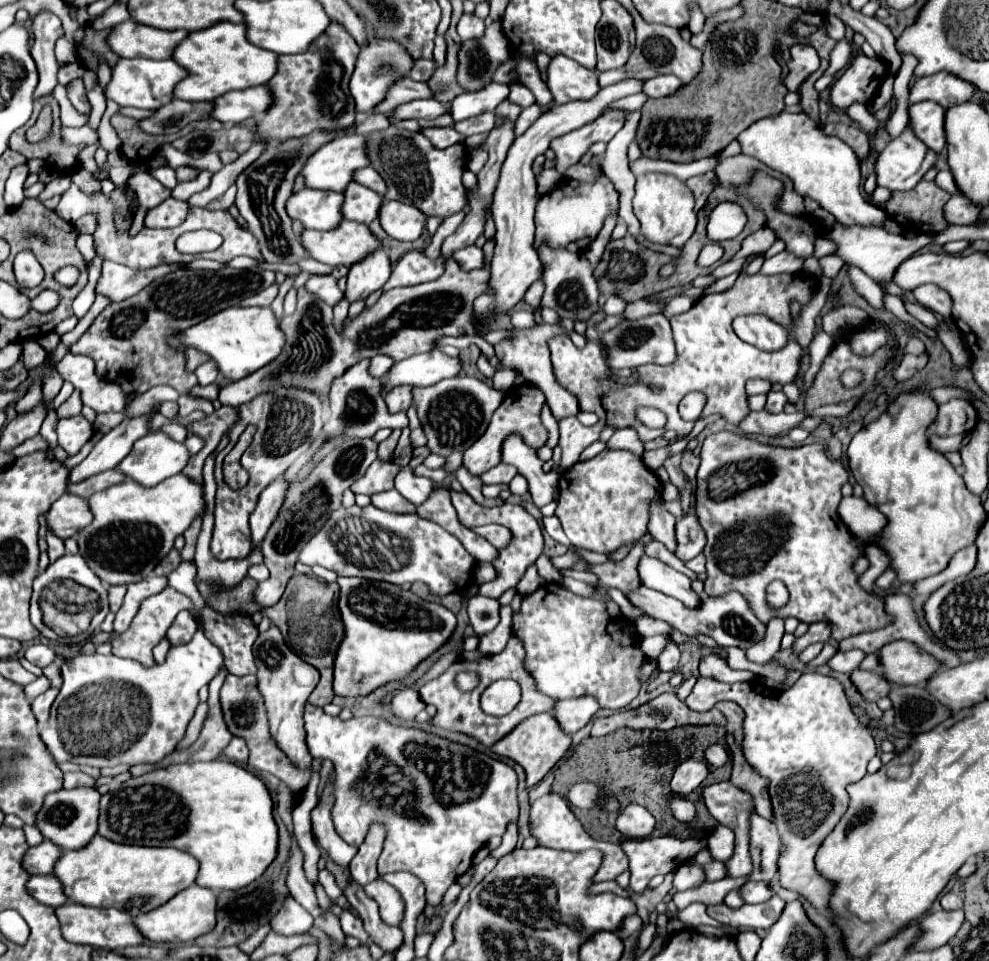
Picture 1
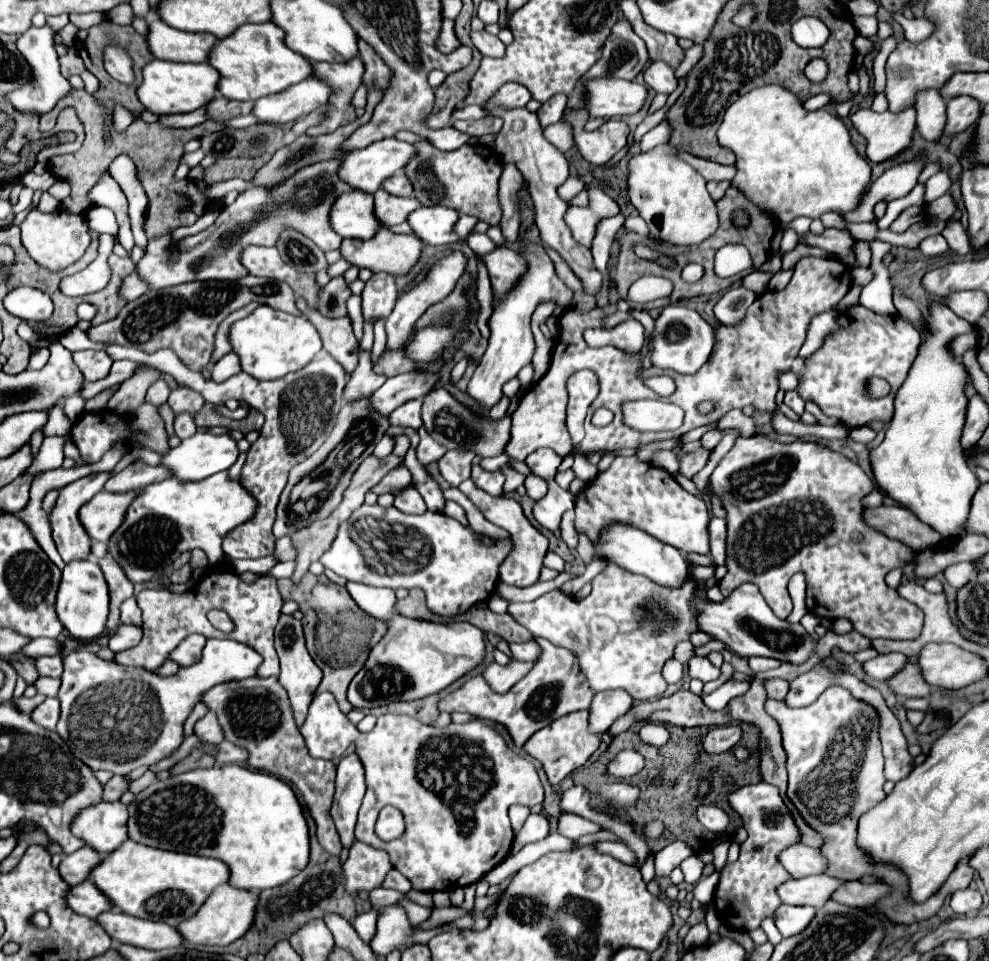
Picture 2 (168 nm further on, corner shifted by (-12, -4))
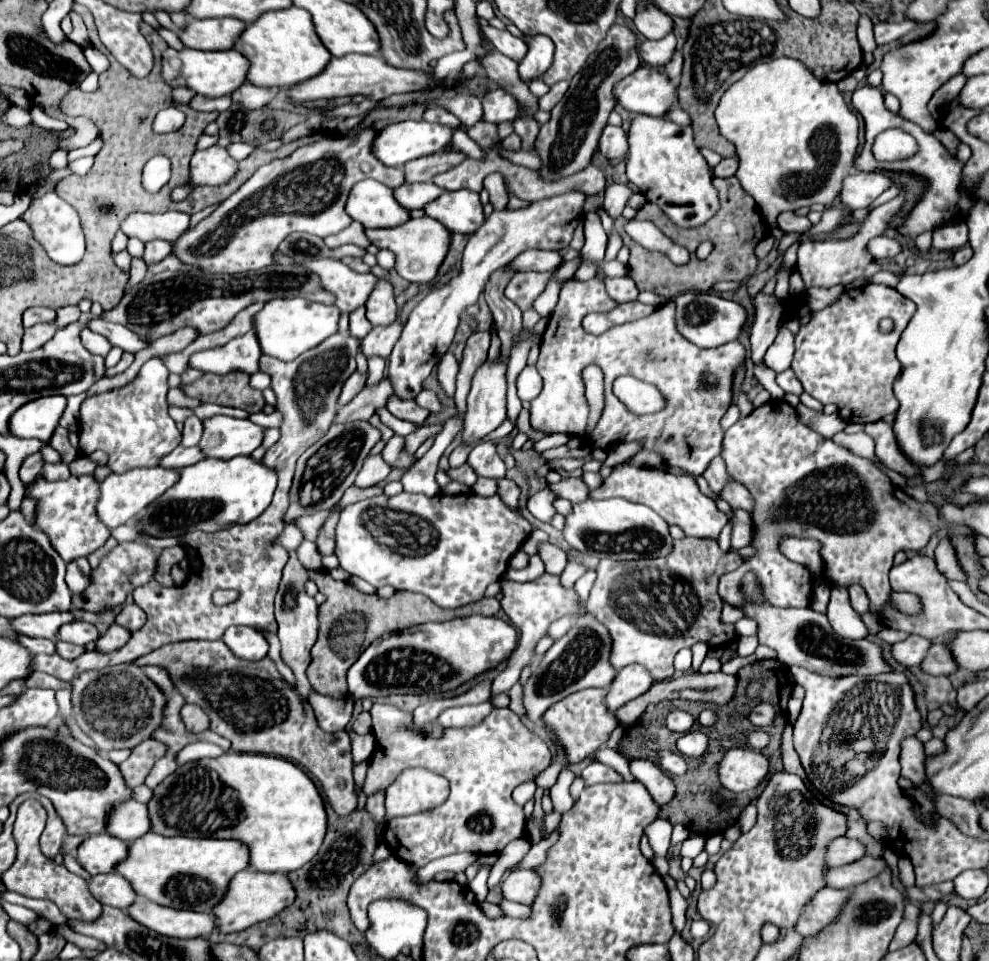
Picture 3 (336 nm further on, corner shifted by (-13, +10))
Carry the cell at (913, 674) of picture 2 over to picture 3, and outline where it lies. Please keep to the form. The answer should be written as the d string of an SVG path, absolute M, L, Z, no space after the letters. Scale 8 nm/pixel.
M937 640L931 642L931 648L927 650L927 656L921 664L925 664L925 674L953 674L957 670L953 658L949 656L949 650Z

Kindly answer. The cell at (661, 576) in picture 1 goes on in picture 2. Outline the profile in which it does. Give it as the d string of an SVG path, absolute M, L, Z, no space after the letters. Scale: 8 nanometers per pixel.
M614 522L614 524L610 524L608 530L604 528L604 532L600 534L600 540L594 544L594 556L600 556L606 562L616 564L628 572L648 576L650 580L654 580L656 584L662 584L662 586L680 586L686 580L688 562L684 560L682 552L672 548L670 544L656 540L654 536L648 536L646 532L642 532L640 528L636 528L632 524Z

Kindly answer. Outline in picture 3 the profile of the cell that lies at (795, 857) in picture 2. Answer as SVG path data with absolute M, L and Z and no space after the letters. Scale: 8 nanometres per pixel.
M835 838L825 848L825 864L827 866L843 866L849 862L855 862L857 858L865 856L865 848L857 840L849 838Z

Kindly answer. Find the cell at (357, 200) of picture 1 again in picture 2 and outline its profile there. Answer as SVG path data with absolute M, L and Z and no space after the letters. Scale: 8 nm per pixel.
M382 188L374 194L374 202L376 202L376 216L378 216L378 220L382 224L386 224L388 228L394 226L394 224L406 222L408 214L422 206L412 196L410 198L398 198L398 196L392 196L392 194L384 192Z

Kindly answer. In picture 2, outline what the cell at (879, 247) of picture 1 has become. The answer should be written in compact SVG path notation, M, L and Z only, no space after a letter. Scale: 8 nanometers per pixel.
M826 228L822 234L806 232L806 234L800 236L800 242L808 244L808 246L818 246L818 248L826 250L828 254L836 256L846 266L852 266L856 262L854 254L852 254L852 242L854 240L852 240L852 236L846 230Z

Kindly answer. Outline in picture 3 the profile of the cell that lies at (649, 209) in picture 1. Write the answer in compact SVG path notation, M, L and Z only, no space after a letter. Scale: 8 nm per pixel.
M637 116L629 130L627 178L643 188L647 202L655 202L665 216L681 228L697 228L713 218L719 210L719 194L705 158L693 142L691 126L679 126L665 118Z

